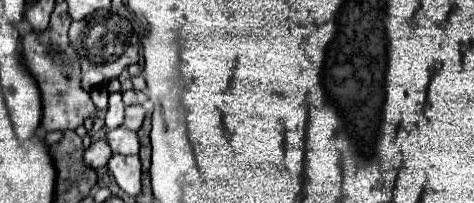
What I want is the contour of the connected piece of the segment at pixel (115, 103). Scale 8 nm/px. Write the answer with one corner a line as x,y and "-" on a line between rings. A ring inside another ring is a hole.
110,94
110,104
108,104
108,114
106,114
106,128
118,128
124,124
124,104
122,104
122,94

